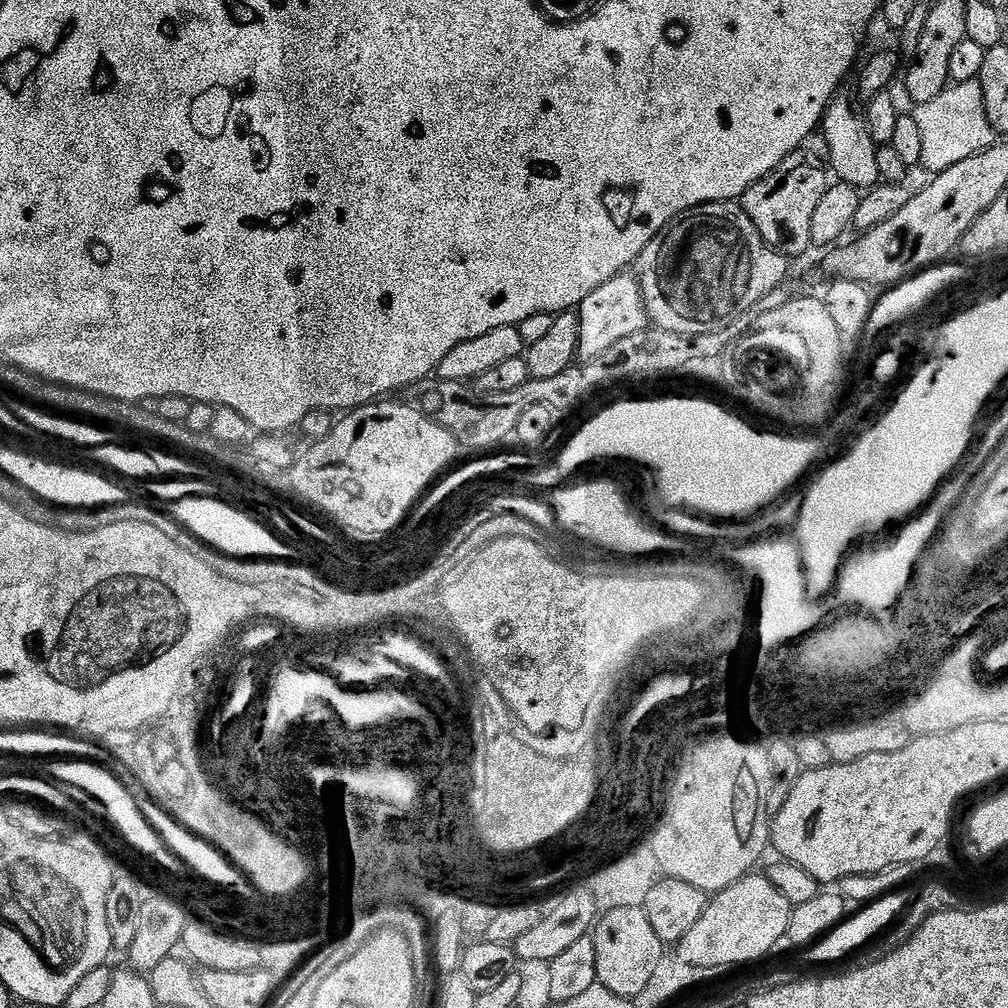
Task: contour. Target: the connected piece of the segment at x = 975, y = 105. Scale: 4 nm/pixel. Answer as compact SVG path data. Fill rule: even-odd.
M979 80L952 84L942 94L938 94L934 102L915 105L914 115L918 127L922 129L920 164L928 167L932 174L950 170L950 166L970 158L970 154L978 154L984 148L991 148L998 140L998 133L986 116L986 102Z

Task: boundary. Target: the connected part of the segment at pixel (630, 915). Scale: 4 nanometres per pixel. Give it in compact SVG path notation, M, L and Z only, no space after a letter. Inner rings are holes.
M628 905L607 911L595 925L592 937L597 983L606 986L611 993L631 1000L636 999L650 983L658 964L666 955L666 946L651 926L643 905Z

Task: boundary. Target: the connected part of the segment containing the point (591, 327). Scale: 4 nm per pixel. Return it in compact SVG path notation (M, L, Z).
M621 274L610 278L594 294L583 299L577 316L579 322L579 350L577 355L583 360L592 360L598 354L605 353L622 338L637 333L638 330L649 327L648 312L645 310L645 300L640 289L639 279L635 275Z

